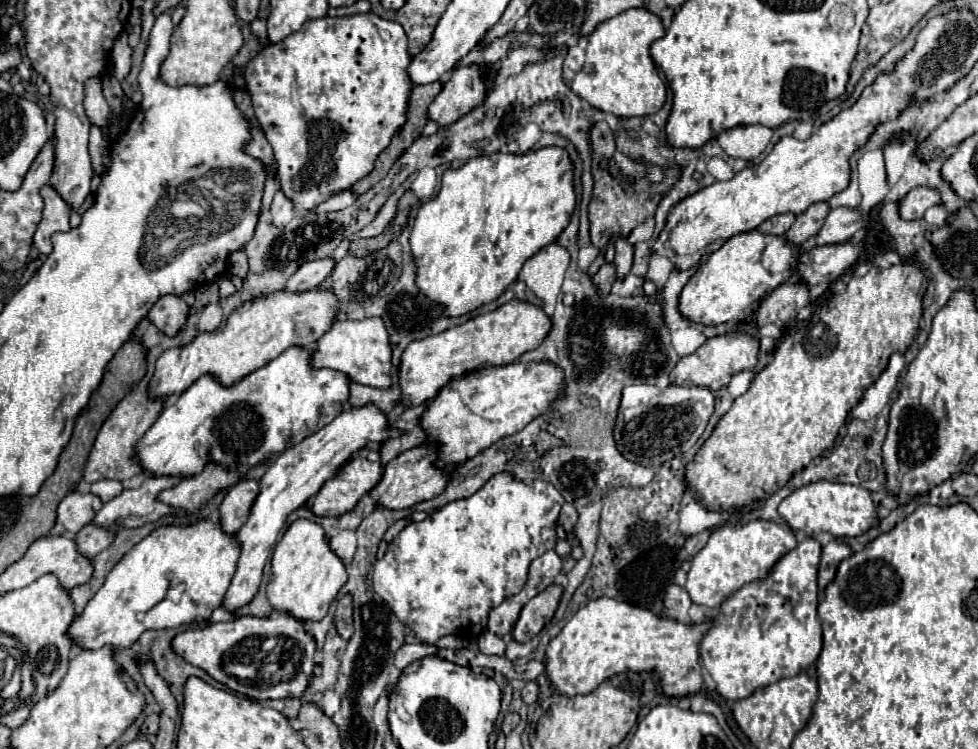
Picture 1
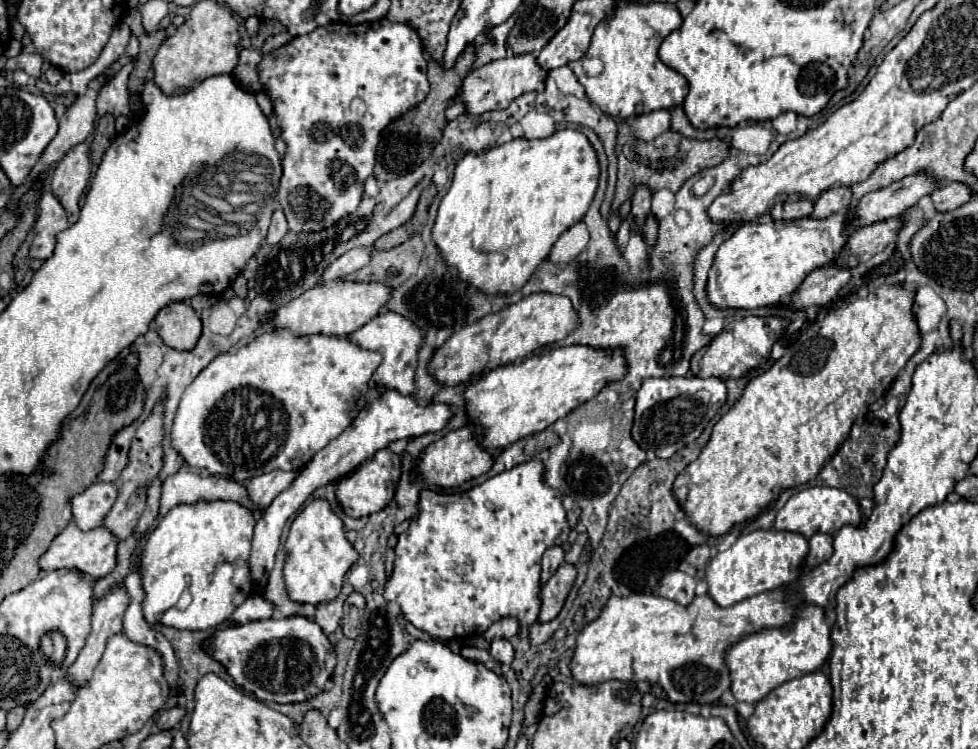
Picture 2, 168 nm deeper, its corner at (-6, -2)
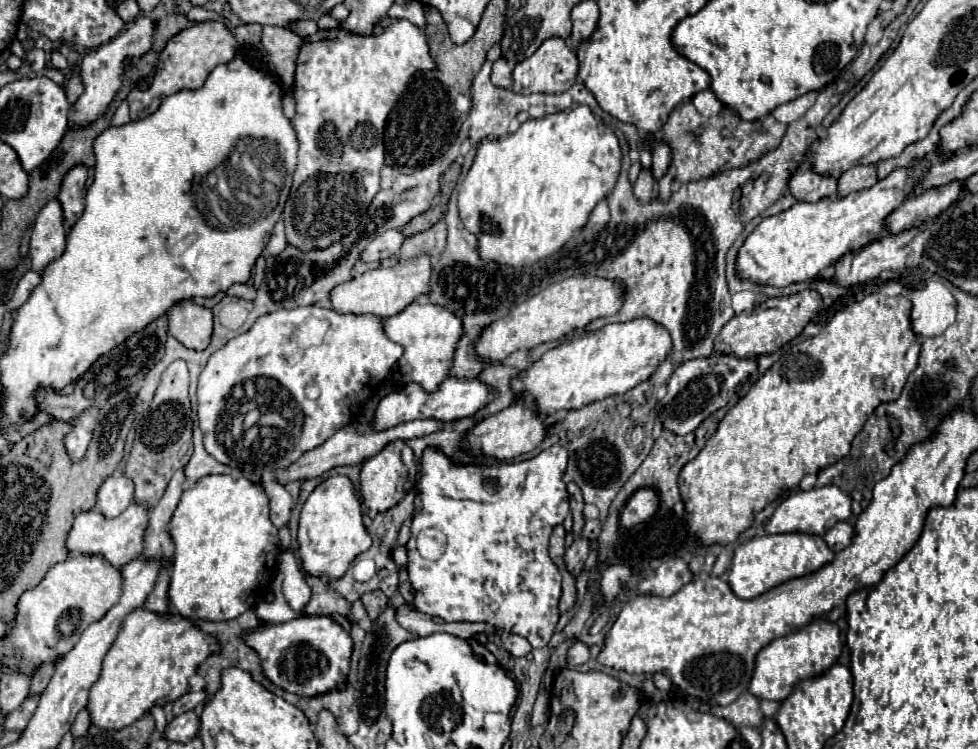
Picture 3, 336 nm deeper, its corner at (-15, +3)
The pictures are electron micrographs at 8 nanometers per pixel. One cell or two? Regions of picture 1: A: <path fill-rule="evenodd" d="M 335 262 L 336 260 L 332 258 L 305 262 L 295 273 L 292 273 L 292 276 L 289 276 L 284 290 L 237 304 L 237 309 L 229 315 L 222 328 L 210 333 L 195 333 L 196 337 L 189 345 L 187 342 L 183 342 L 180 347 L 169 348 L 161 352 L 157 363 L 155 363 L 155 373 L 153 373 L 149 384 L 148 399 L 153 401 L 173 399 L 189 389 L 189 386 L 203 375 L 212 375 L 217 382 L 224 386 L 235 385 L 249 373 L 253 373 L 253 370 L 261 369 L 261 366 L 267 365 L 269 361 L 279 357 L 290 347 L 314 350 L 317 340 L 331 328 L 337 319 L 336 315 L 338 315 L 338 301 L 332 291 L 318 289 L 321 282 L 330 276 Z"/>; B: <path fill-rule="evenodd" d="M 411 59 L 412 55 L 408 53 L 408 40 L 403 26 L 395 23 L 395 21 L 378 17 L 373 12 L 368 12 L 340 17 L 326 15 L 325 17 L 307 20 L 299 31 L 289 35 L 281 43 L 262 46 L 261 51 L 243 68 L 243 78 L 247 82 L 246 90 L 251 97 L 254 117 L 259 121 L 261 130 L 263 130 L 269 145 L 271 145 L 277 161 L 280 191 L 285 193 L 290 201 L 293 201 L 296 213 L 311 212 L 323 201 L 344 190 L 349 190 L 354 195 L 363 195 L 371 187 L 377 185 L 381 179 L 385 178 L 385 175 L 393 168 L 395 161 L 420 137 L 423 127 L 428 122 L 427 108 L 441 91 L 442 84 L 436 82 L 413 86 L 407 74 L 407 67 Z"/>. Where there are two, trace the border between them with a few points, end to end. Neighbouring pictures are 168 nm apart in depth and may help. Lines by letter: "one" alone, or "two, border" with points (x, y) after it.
A: two, border (317, 288), (301, 292), (284, 291)
B: two, border (414, 86), (408, 95), (404, 122), (378, 154), (370, 171), (348, 189)

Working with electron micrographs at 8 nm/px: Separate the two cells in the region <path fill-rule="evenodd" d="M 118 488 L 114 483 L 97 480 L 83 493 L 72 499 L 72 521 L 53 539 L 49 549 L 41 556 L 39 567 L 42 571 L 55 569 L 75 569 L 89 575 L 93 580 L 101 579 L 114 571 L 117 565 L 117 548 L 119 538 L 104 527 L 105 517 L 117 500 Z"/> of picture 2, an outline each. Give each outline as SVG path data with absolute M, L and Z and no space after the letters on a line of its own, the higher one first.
M97 480L72 499L72 520L83 531L100 527L117 500L114 483Z
M72 520L64 531L53 539L49 549L41 556L39 567L44 572L64 568L75 569L96 581L114 571L117 565L118 541L119 538L103 525L90 531L83 531Z

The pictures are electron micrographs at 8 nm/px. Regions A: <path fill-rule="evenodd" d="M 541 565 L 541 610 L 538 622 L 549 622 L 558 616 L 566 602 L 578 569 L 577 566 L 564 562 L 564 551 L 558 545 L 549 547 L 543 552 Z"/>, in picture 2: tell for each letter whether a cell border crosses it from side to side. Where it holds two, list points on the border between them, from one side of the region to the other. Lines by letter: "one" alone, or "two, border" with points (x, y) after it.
A: two, border (564, 562), (553, 573), (542, 584)

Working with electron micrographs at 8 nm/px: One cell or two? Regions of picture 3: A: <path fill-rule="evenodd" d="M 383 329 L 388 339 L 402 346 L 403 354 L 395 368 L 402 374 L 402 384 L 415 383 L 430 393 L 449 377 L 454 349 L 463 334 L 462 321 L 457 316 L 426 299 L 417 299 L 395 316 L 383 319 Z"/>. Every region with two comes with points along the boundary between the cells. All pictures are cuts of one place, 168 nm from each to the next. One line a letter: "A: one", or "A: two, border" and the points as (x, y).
A: one

